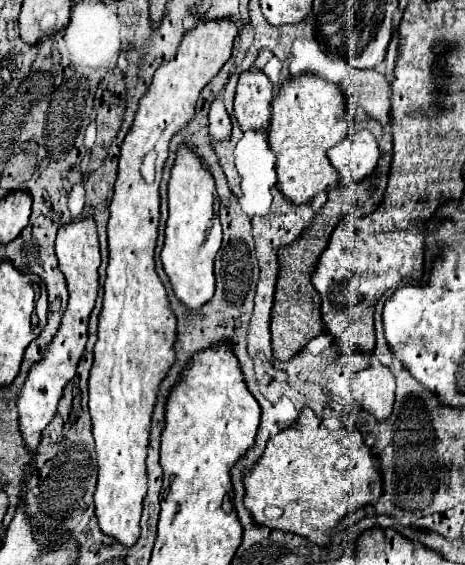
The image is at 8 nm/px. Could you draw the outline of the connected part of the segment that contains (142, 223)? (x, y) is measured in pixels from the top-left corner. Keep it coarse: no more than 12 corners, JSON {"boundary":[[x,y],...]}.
{"boundary":[[199,20],[119,156],[89,408],[99,530],[139,538],[177,320],[155,270],[169,140],[231,58]]}

